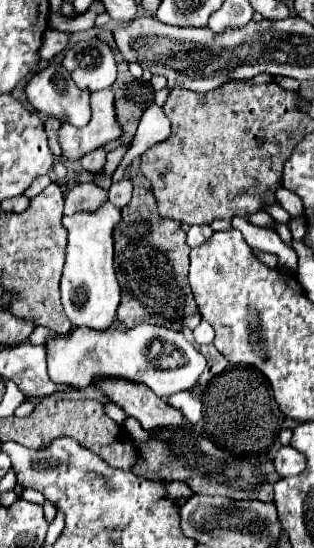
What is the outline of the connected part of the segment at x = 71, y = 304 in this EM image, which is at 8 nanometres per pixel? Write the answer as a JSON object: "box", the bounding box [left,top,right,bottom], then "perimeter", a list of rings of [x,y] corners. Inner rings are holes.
{"box":[61,201,123,331],"perimeter":[[[105,201],[95,211],[81,211],[77,215],[63,216],[63,225],[69,231],[65,265],[61,277],[61,301],[73,327],[91,327],[103,331],[115,325],[119,307],[119,283],[113,265],[113,229],[123,221],[121,209]]]}

